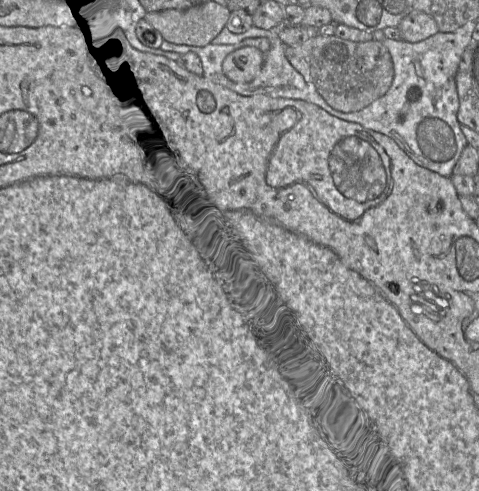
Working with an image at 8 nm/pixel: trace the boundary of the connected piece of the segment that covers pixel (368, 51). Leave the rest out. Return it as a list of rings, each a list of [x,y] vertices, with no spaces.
[[[318,34],[302,44],[287,46],[285,55],[294,69],[314,84],[320,96],[342,112],[355,112],[370,105],[387,93],[394,78],[391,55],[384,44],[375,39],[355,42]]]

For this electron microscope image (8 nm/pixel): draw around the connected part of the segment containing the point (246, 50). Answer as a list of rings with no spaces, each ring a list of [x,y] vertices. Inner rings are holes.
[[[241,47],[229,53],[223,61],[224,74],[236,83],[249,83],[261,71],[264,53],[255,47]]]

